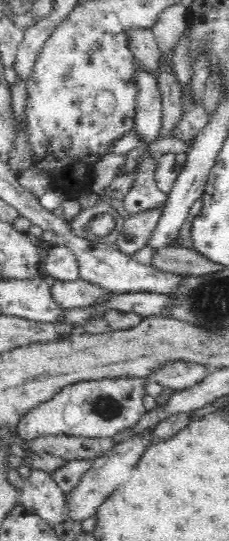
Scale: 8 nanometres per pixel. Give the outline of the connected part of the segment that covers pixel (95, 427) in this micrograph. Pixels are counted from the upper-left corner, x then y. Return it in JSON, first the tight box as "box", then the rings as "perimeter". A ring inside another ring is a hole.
{"box":[16,375,152,441],"perimeter":[[[150,375],[116,377],[101,377],[96,379],[81,379],[62,386],[51,398],[40,402],[26,410],[16,426],[18,436],[25,441],[37,440],[41,436],[84,436],[84,437],[112,437],[115,433],[133,427],[143,418],[145,409],[143,398],[147,394],[147,380],[152,380]]]}

